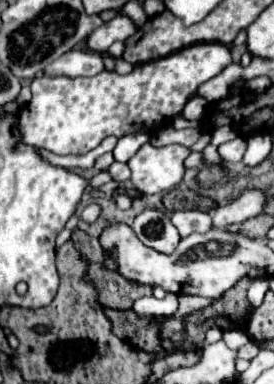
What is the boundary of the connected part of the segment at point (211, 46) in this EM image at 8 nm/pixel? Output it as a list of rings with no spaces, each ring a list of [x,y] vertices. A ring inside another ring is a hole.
[[[209,42],[193,44],[167,58],[139,64],[127,76],[103,70],[93,78],[35,78],[31,82],[33,98],[17,114],[21,140],[25,144],[45,144],[45,150],[53,154],[87,154],[109,134],[153,132],[163,126],[163,120],[183,110],[199,84],[215,78],[229,64],[229,48]]]

